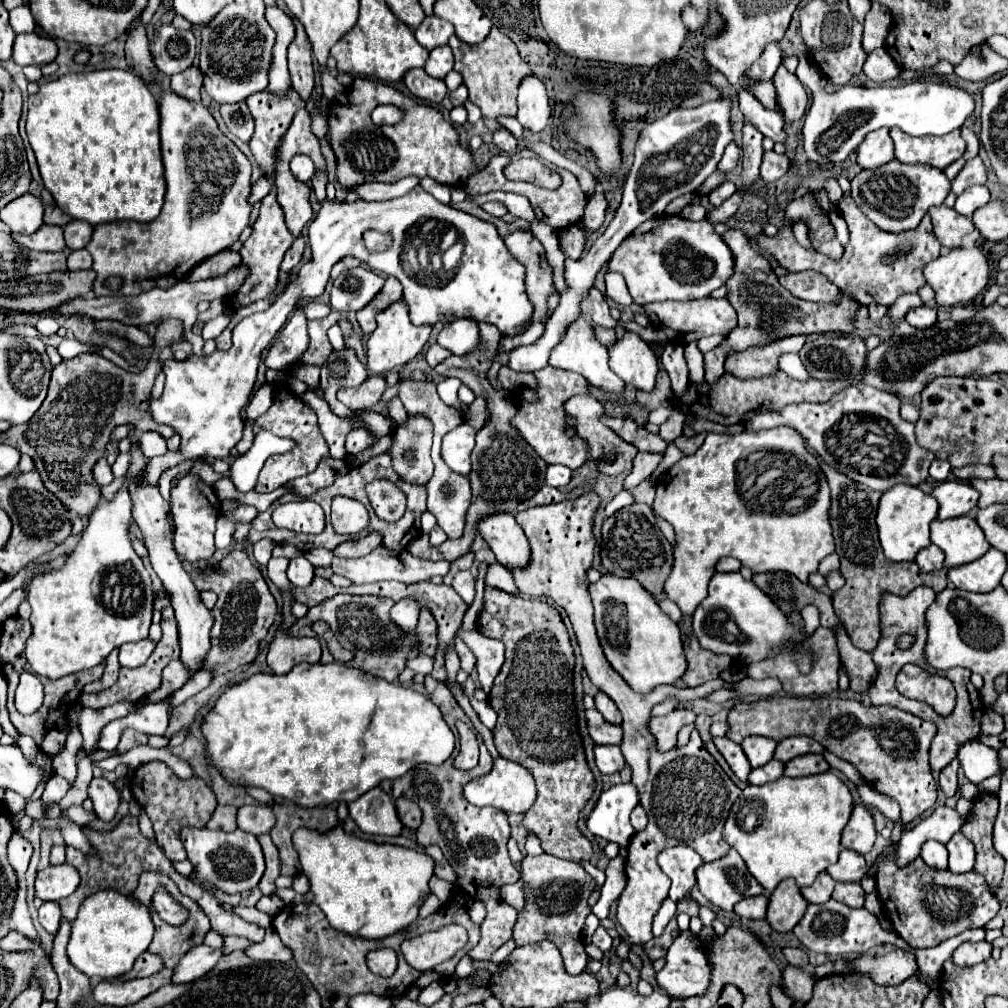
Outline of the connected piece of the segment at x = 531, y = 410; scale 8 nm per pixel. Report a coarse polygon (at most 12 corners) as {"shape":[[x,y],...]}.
{"shape":[[539,370],[539,402],[517,402],[511,420],[547,464],[577,470],[583,438],[567,438],[563,402],[589,394],[587,380]]}

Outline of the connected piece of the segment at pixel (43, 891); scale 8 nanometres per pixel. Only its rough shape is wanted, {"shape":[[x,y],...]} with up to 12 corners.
{"shape":[[69,864],[37,872],[35,896],[59,902],[79,886]]}

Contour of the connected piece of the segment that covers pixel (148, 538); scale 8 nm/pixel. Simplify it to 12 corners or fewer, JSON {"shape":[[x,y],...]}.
{"shape":[[137,440],[125,476],[133,520],[179,624],[189,670],[209,650],[213,616],[175,554],[157,484],[141,484]]}

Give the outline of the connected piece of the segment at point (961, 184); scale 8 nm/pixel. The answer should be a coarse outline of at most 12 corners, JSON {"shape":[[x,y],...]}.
{"shape":[[981,158],[967,160],[951,182],[959,196],[967,186],[985,184],[987,170]]}

